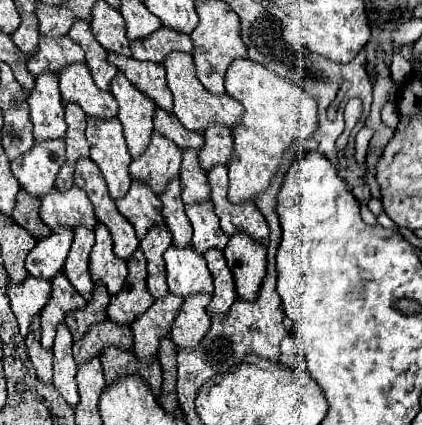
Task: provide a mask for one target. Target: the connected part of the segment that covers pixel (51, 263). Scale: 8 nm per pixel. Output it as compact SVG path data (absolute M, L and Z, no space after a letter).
M59 230L39 240L25 260L27 272L31 276L51 280L57 272L63 270L65 258L71 248L71 240L73 240L73 230Z

